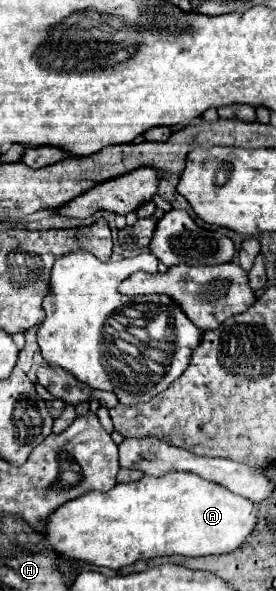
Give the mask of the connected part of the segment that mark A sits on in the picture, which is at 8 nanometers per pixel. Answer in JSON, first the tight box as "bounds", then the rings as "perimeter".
{"bounds":[44,469,258,569],"perimeter":[[[172,469],[160,477],[144,475],[140,481],[116,485],[108,493],[92,491],[86,493],[84,497],[68,501],[68,505],[62,505],[52,513],[44,535],[48,547],[52,545],[56,553],[64,555],[70,561],[74,559],[90,561],[94,565],[120,569],[140,559],[152,559],[160,555],[200,557],[200,555],[224,555],[236,551],[256,527],[256,517],[258,517],[258,503],[248,501],[248,497],[240,497],[204,477],[200,479],[196,473]]]}

